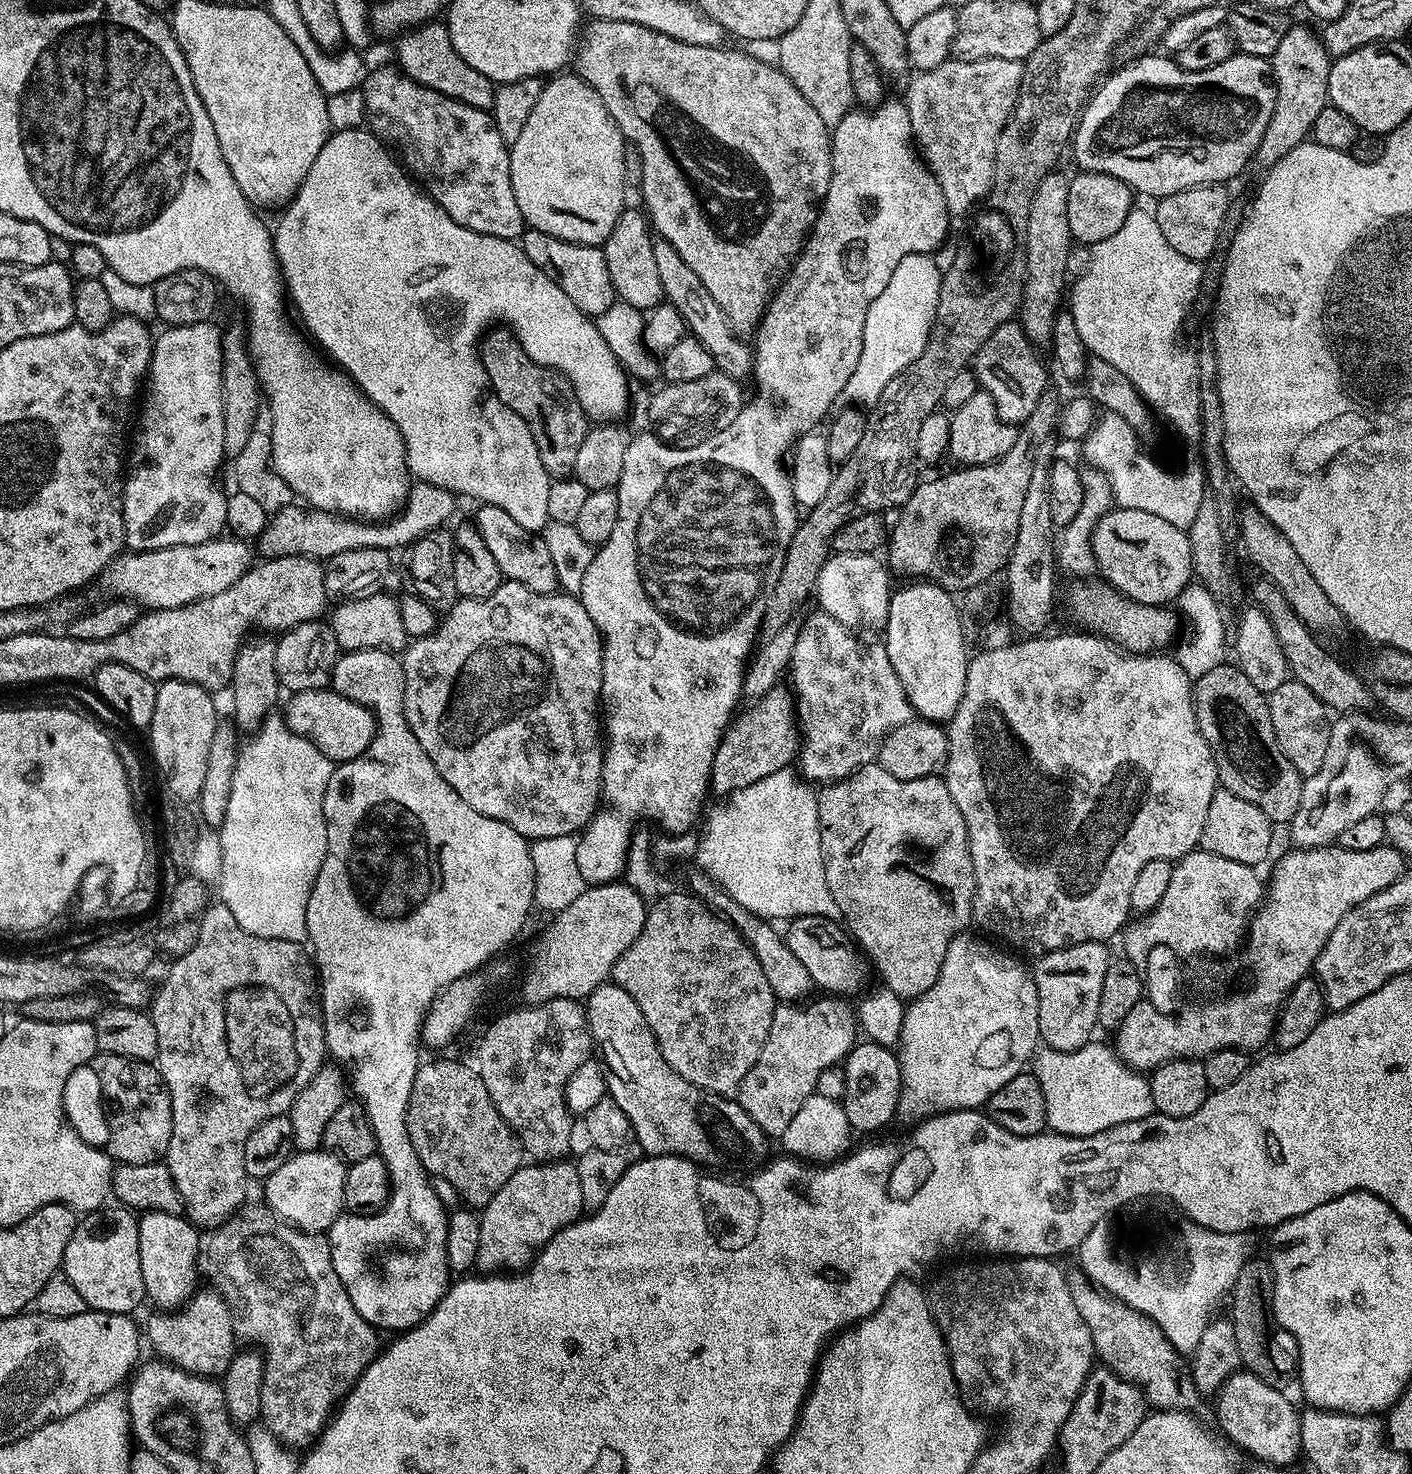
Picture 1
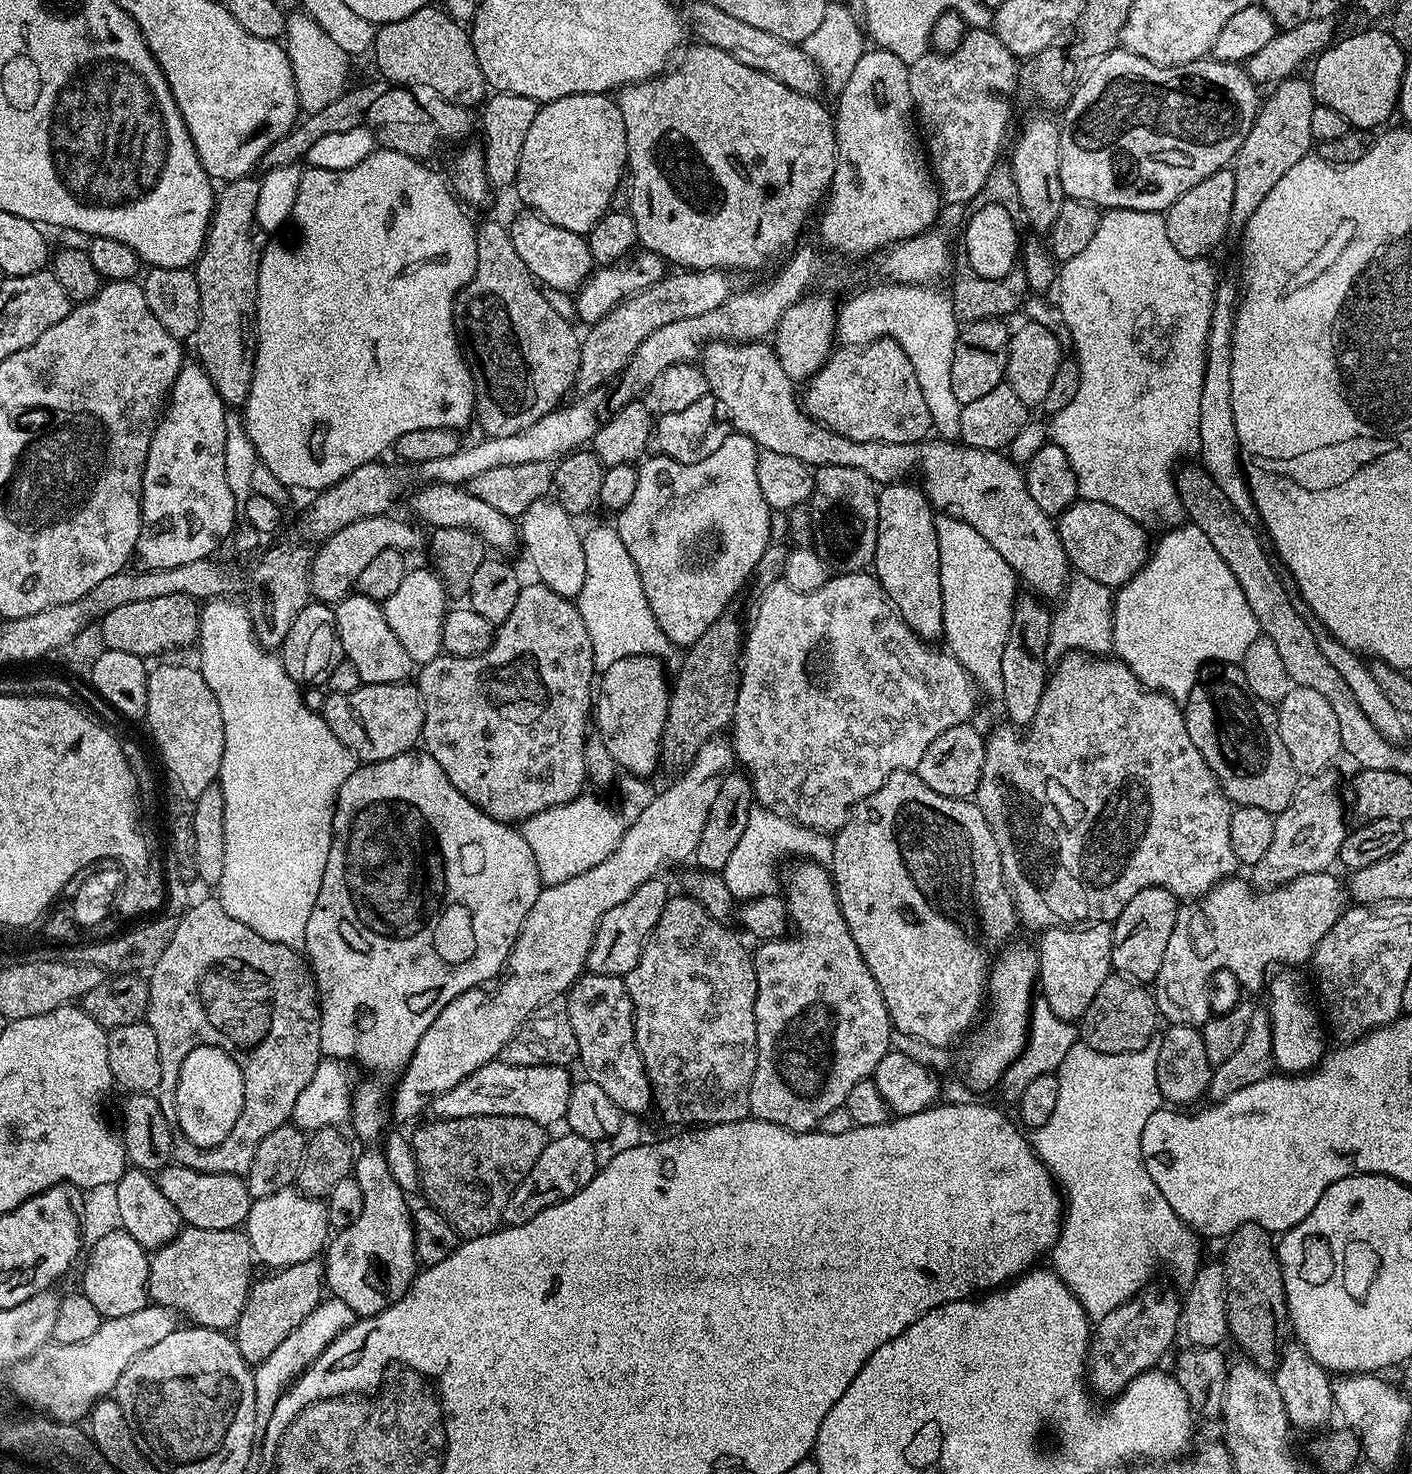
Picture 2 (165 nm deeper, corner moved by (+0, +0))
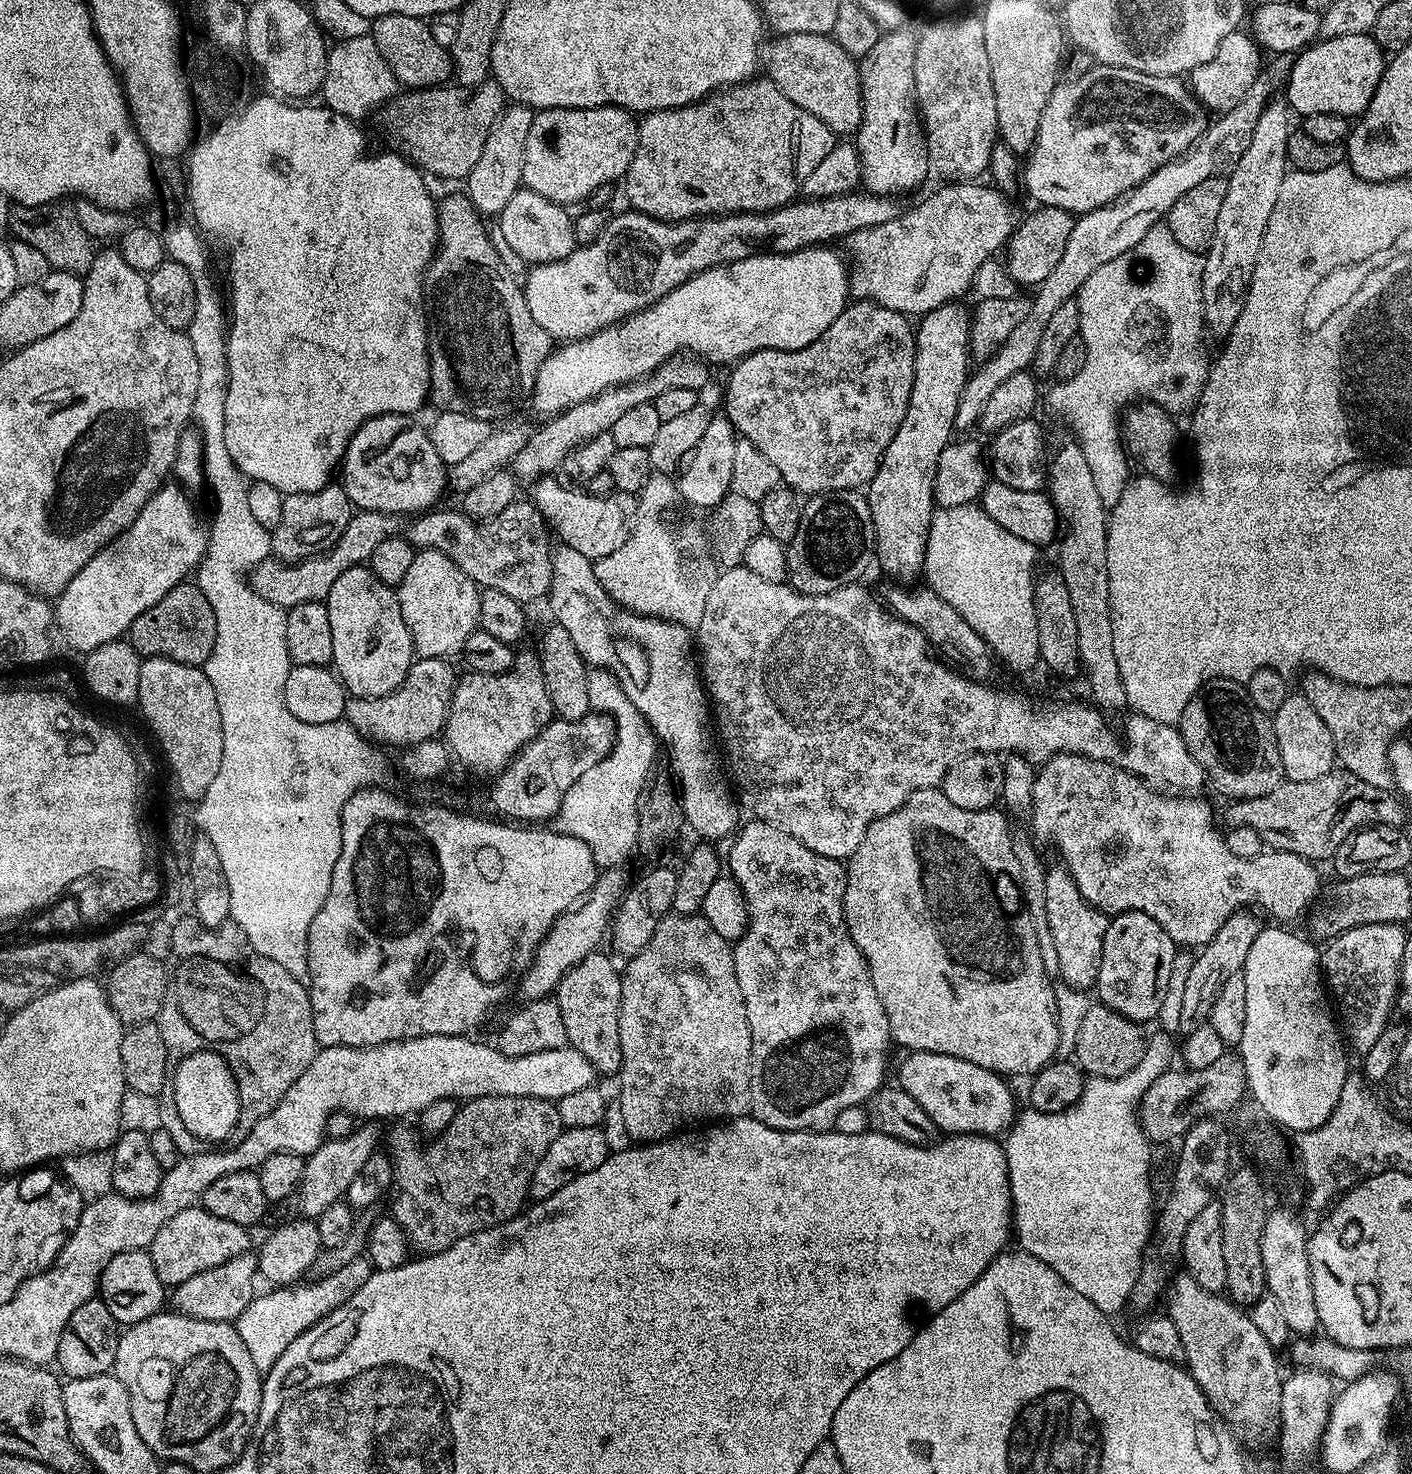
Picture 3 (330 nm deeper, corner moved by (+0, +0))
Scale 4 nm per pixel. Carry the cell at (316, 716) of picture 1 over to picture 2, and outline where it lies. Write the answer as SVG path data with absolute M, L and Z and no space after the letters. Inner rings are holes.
M415 683L365 684L349 692L328 692L322 715L326 726L334 730L338 742L356 755L357 761L373 764L411 752L424 734L424 707Z

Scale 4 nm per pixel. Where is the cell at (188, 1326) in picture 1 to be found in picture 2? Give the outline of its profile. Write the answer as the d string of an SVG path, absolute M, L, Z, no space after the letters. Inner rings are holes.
M181 1227L175 1238L151 1253L149 1301L170 1308L181 1317L189 1316L189 1321L201 1328L235 1329L254 1283L252 1264L254 1257L247 1231Z

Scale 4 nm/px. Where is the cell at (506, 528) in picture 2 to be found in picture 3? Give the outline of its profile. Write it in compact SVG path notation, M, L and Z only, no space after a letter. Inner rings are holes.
M382 414L381 416L375 416L369 420L365 420L363 426L361 426L354 435L350 438L348 443L348 449L344 452L344 458L342 461L342 473L344 472L344 480L342 479L342 487L346 490L346 494L350 498L350 502L357 508L366 512L390 512L393 514L405 514L404 512L414 512L412 514L418 514L423 511L427 511L429 508L435 507L440 500L440 495L443 494L444 488L446 492L446 481L448 478L448 468L442 462L442 458L438 454L438 450L434 446L429 429L424 428L408 414Z

